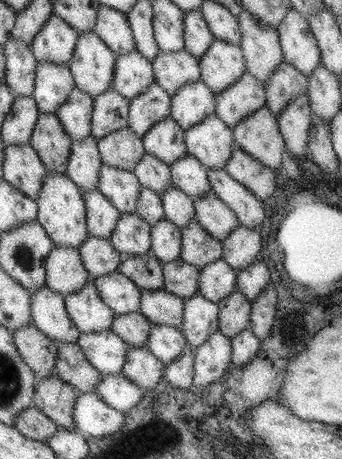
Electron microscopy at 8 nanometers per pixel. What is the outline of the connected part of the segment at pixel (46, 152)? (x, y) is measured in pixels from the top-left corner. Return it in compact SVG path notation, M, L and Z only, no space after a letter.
M55 113L39 114L29 144L44 162L47 172L66 173L72 142Z

